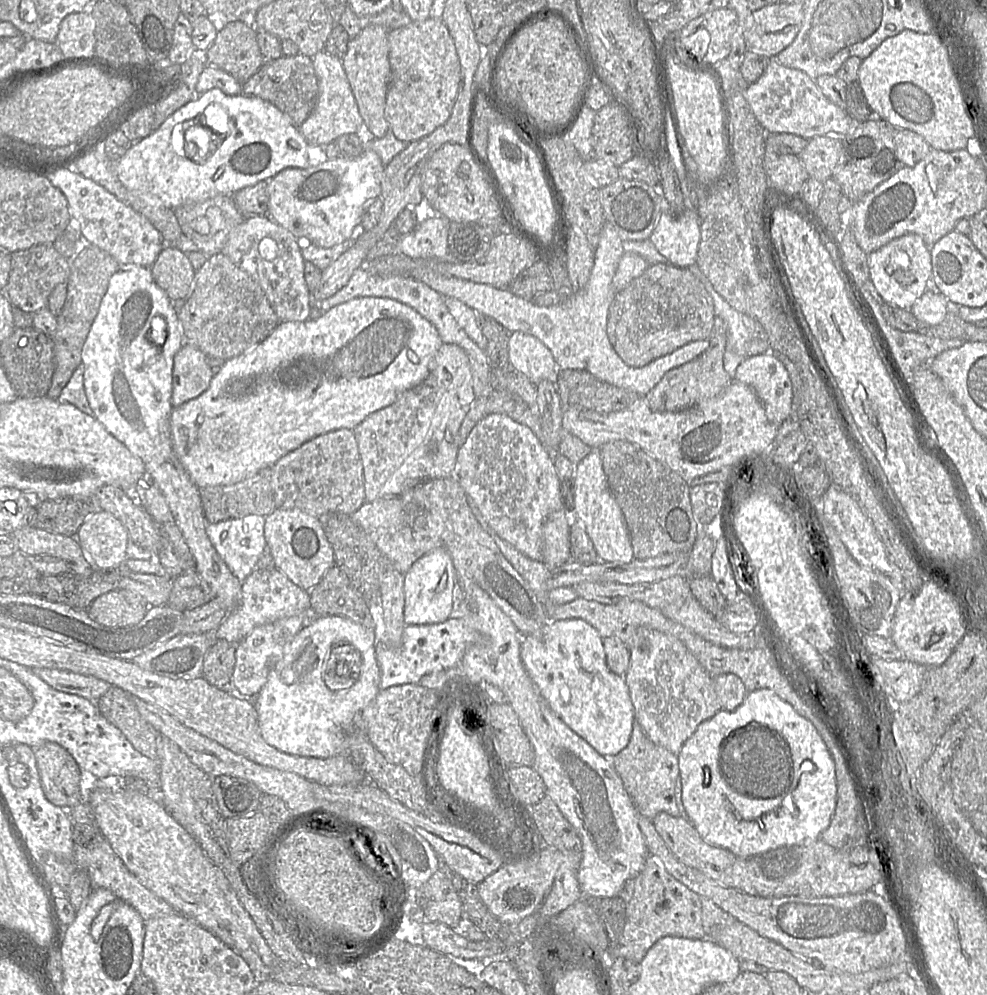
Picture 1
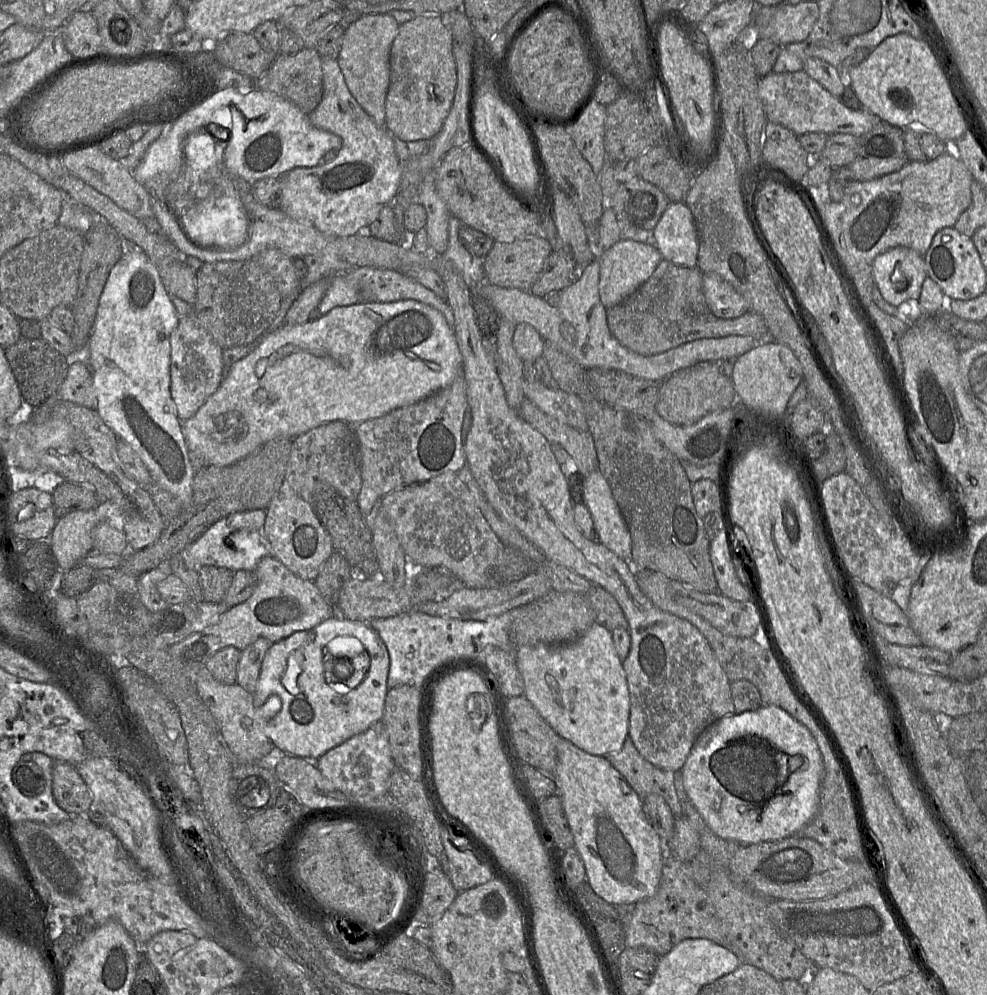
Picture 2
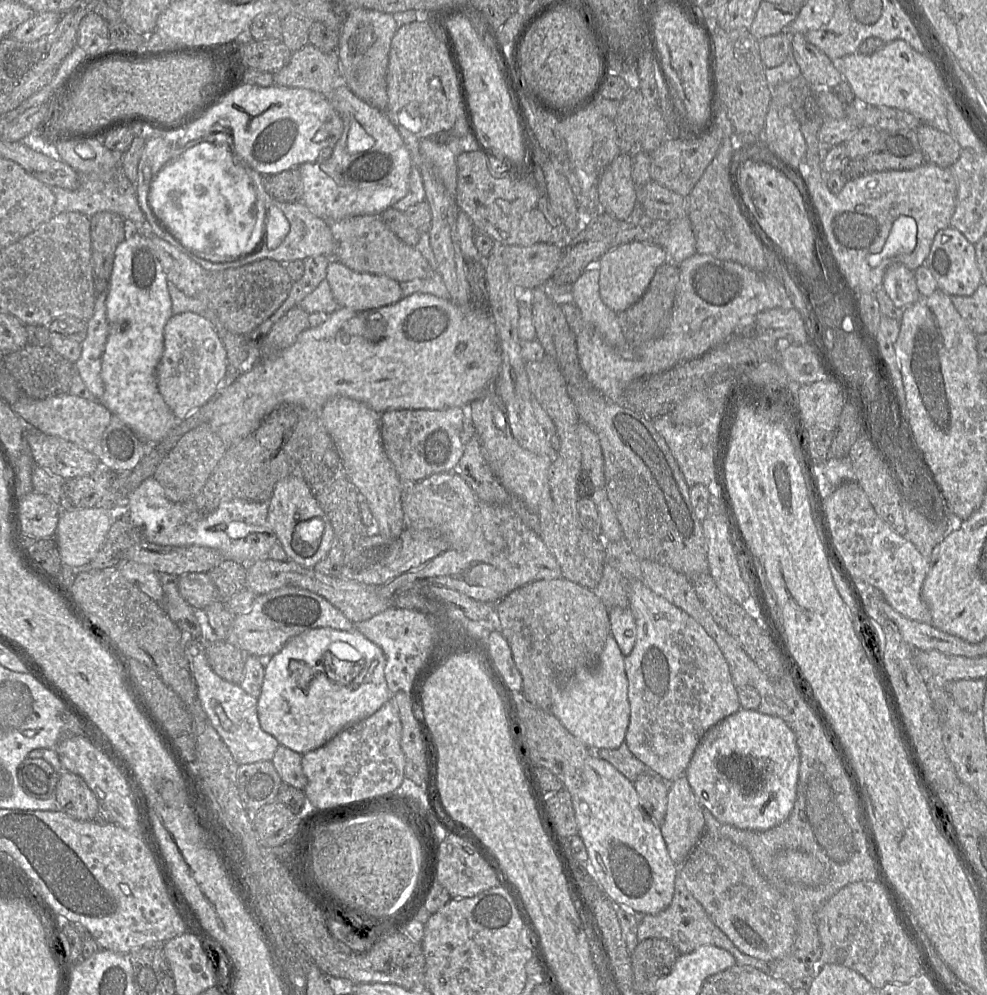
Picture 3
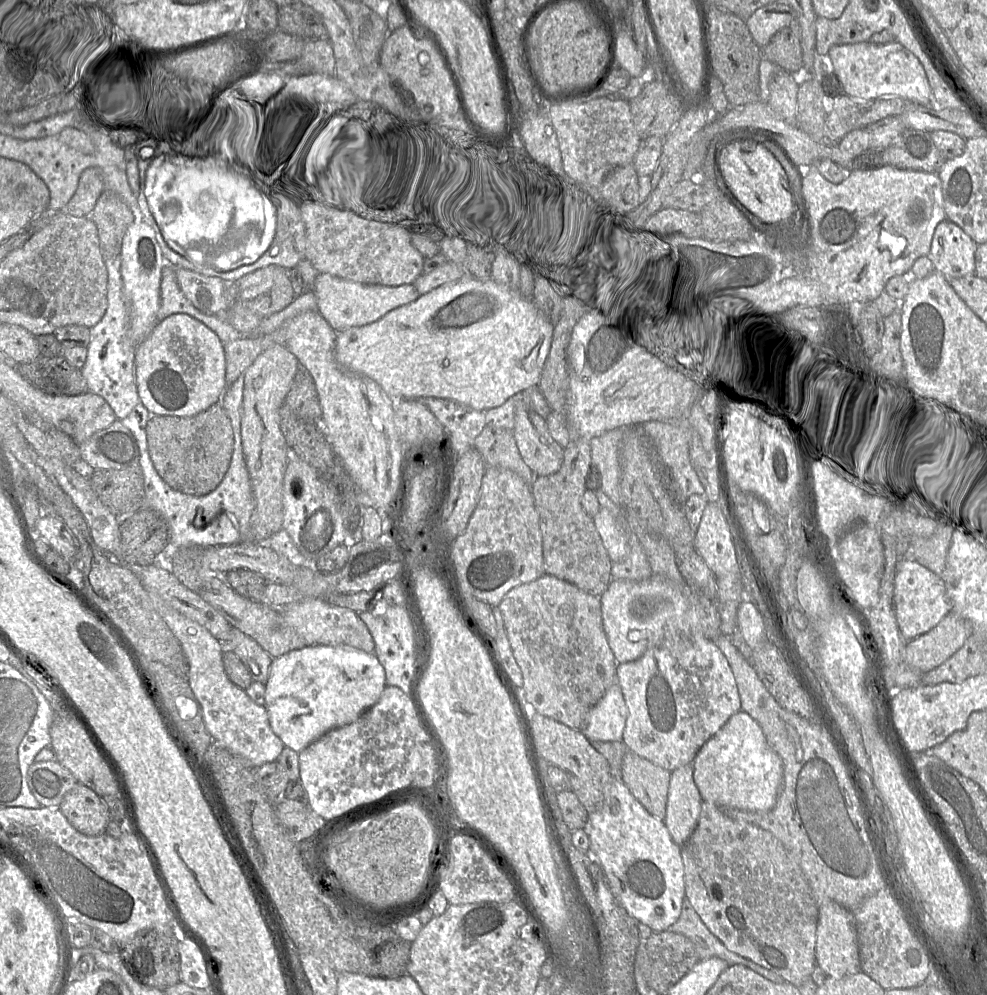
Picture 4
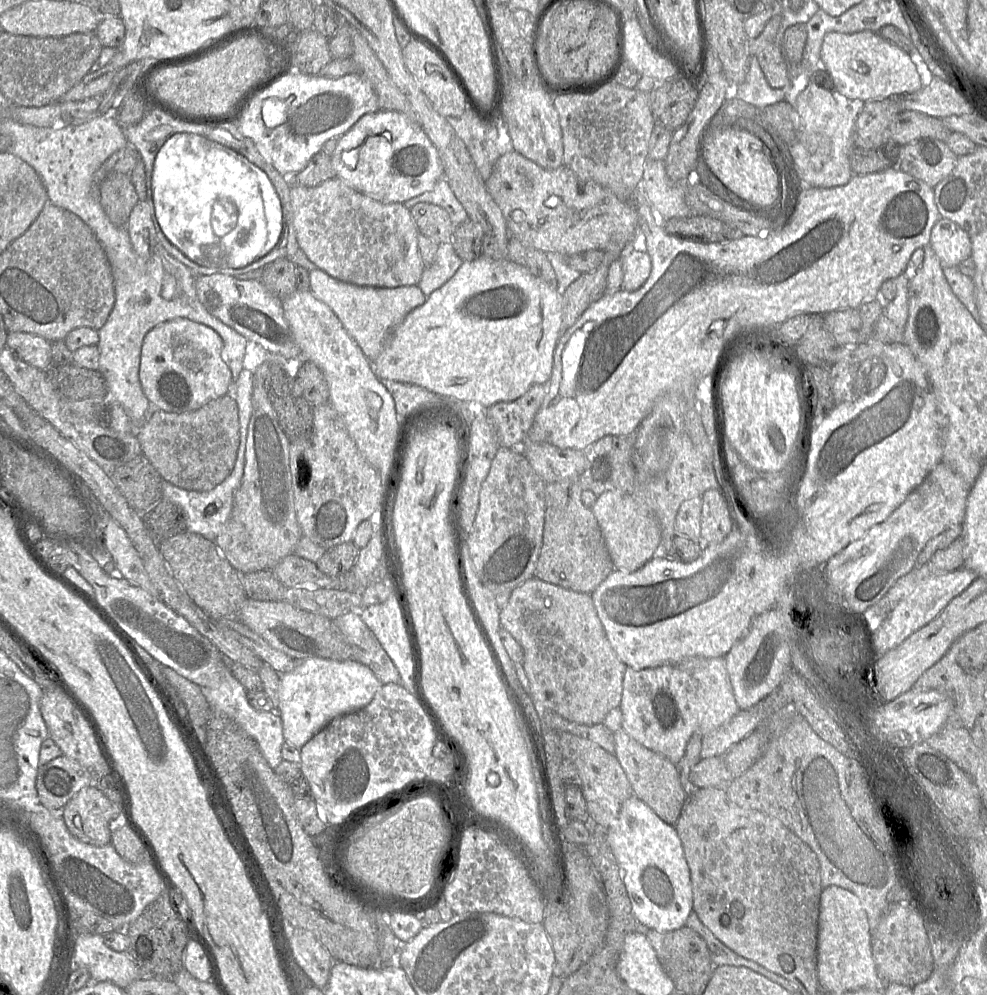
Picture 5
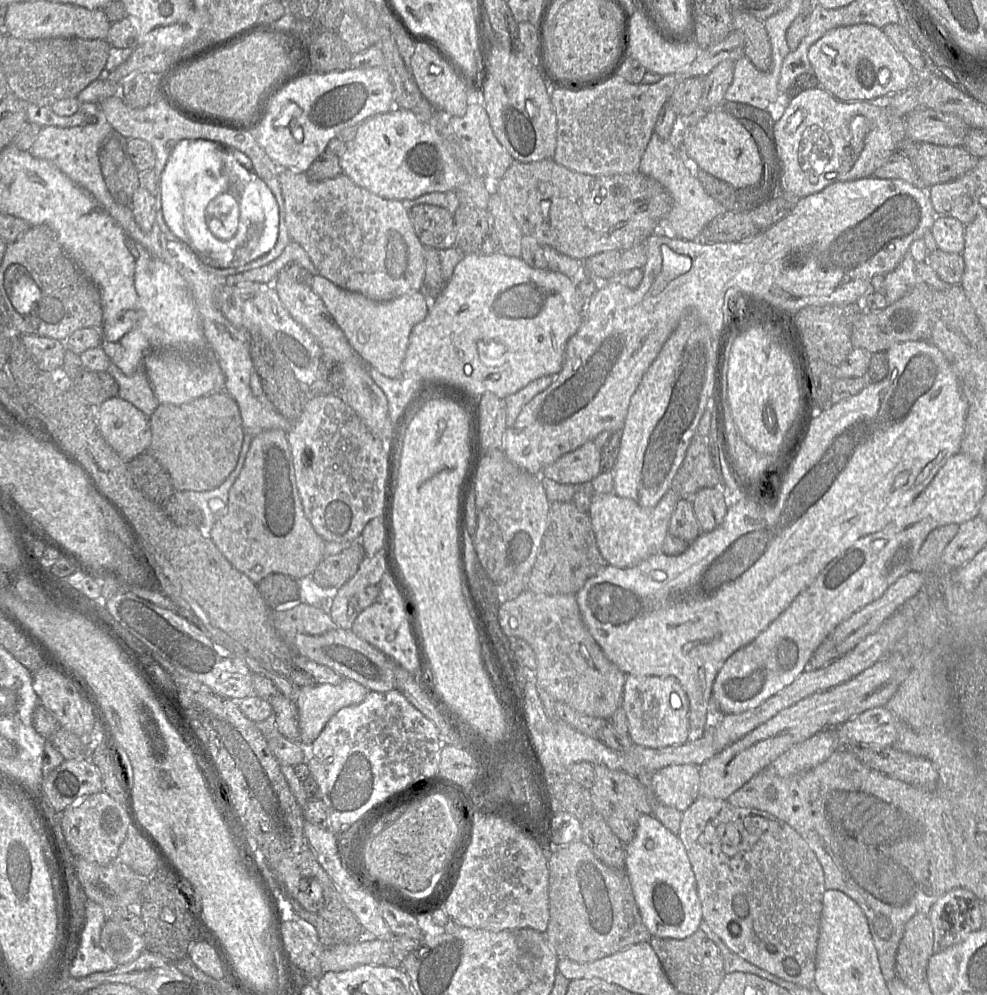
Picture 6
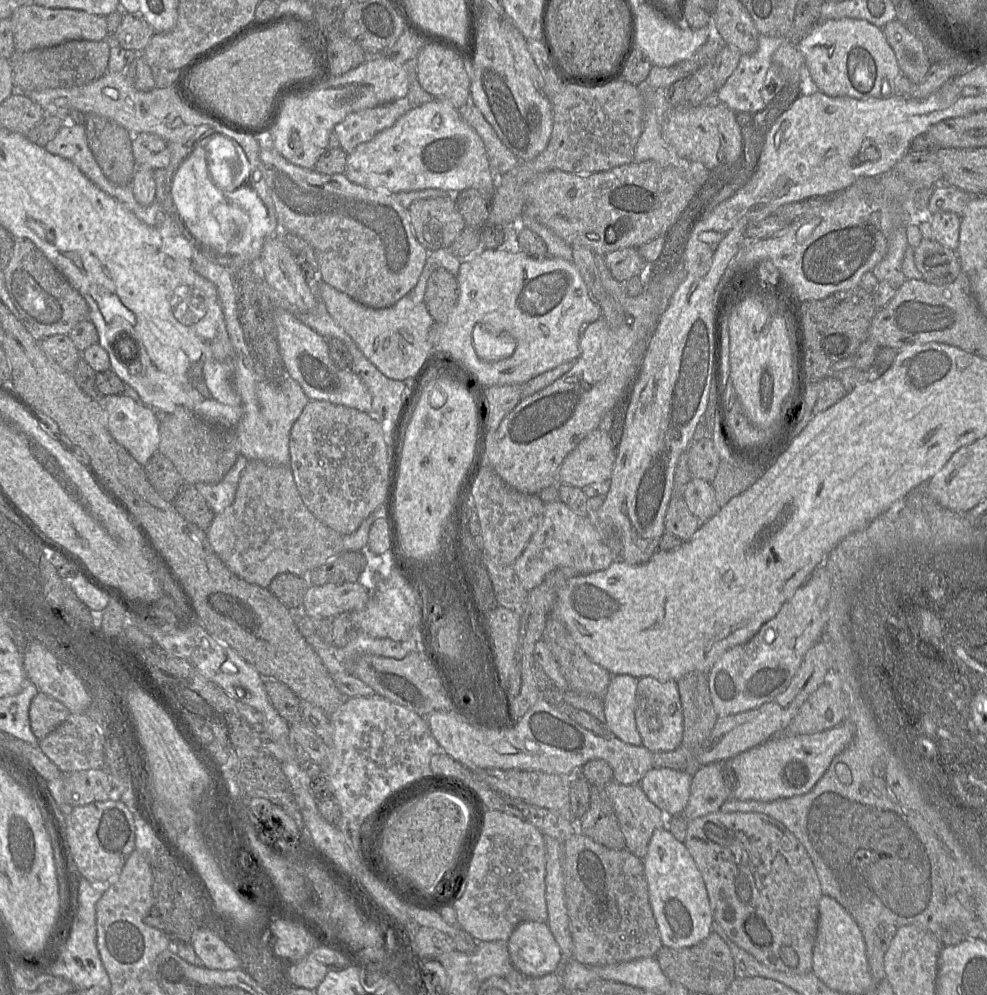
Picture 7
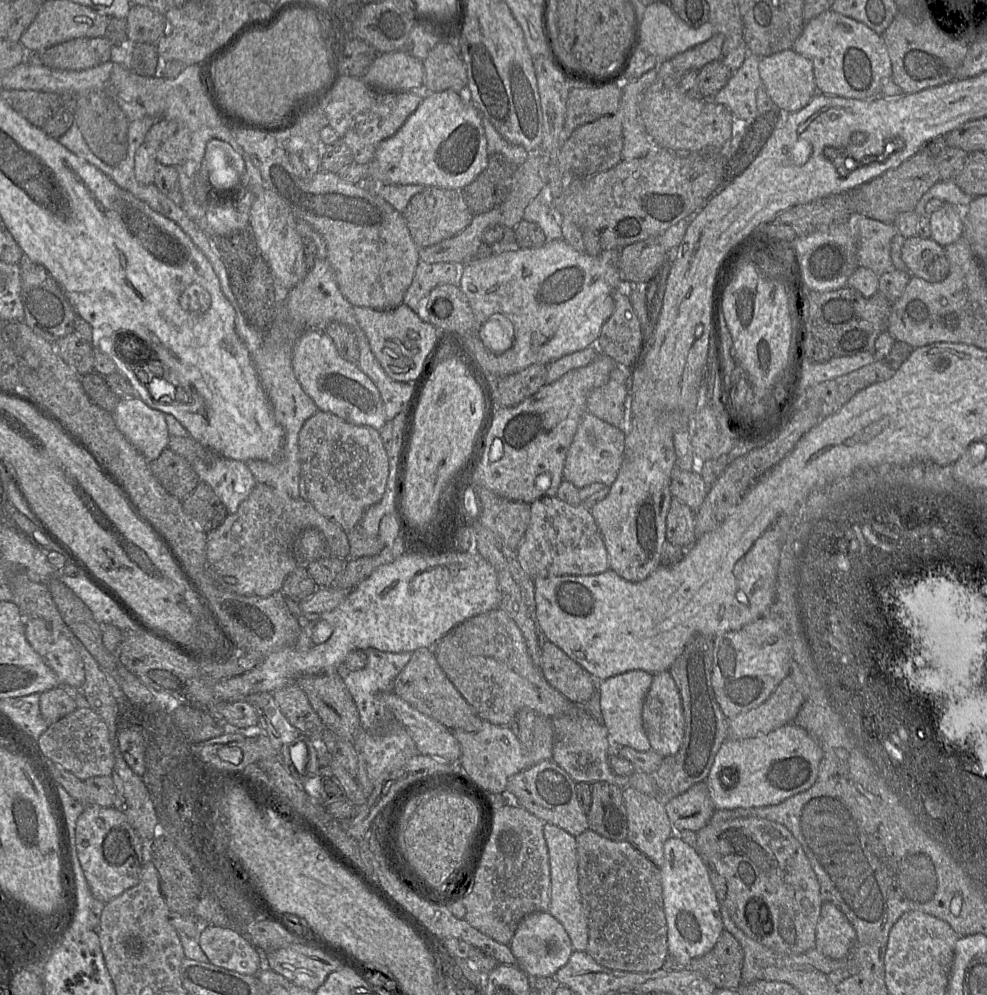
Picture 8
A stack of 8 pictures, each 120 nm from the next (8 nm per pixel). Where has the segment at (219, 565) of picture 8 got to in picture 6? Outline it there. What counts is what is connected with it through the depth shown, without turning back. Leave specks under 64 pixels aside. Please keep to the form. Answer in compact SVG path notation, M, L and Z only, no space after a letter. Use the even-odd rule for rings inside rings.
M269 429L253 436L243 468L229 491L227 512L220 517L209 532L209 538L217 546L226 559L240 572L245 574L251 581L258 584L263 578L272 573L281 573L288 575L296 580L311 576L317 565L322 561L324 556L325 540L317 534L312 524L306 517L302 501L297 489L293 458L288 443L288 434L281 429Z

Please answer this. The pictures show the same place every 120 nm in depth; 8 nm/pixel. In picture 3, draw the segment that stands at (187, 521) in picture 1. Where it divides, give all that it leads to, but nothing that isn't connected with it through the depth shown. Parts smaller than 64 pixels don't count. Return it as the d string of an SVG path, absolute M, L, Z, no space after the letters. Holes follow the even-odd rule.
M133 233L118 244L107 291L109 333L101 369L104 394L99 401L141 441L157 444L178 419L157 387L156 368L164 350L164 327L173 312L168 280L148 237Z

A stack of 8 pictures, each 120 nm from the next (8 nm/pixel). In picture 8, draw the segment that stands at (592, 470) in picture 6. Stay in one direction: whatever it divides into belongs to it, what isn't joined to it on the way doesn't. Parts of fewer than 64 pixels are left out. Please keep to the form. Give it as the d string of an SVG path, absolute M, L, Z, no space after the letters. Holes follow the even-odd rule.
M586 412L567 451L563 479L578 489L593 483L602 483L610 487L616 480L623 463L625 437L626 435L621 429Z

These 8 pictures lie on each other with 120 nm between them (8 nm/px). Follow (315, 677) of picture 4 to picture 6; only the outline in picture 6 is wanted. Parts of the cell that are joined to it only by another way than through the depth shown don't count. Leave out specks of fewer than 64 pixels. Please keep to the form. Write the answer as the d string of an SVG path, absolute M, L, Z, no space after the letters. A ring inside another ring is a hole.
M343 678L336 685L315 684L300 687L296 705L299 712L300 742L310 747L330 718L341 708L362 702L369 690Z

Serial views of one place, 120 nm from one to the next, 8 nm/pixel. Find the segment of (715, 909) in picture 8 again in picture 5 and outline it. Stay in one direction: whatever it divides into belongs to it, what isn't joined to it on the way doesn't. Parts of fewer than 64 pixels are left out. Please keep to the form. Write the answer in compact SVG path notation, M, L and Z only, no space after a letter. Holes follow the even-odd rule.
M632 795L623 803L615 822L607 828L607 836L622 872L636 919L650 930L658 932L668 932L684 927L693 910L693 892L690 869L674 825L664 822L646 803Z

